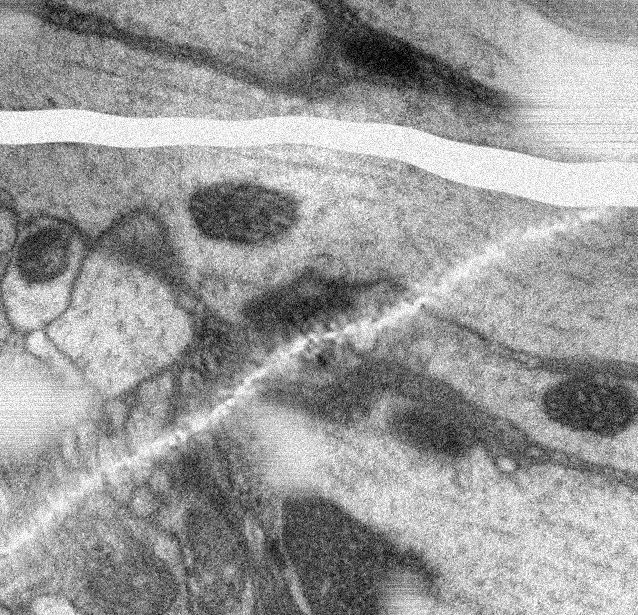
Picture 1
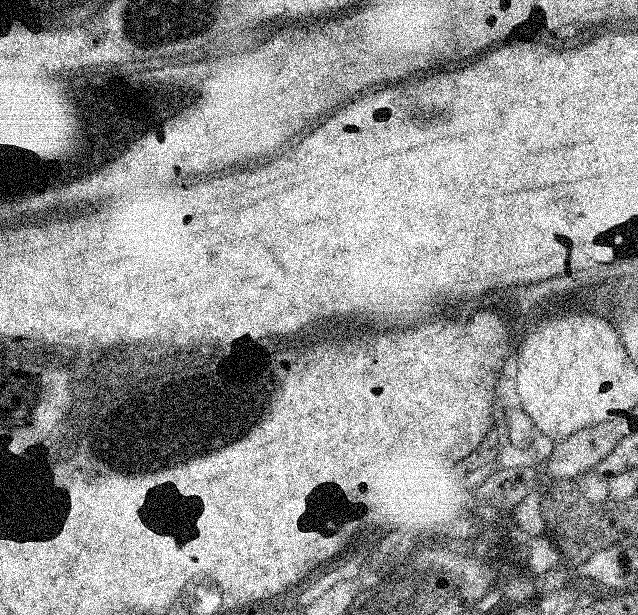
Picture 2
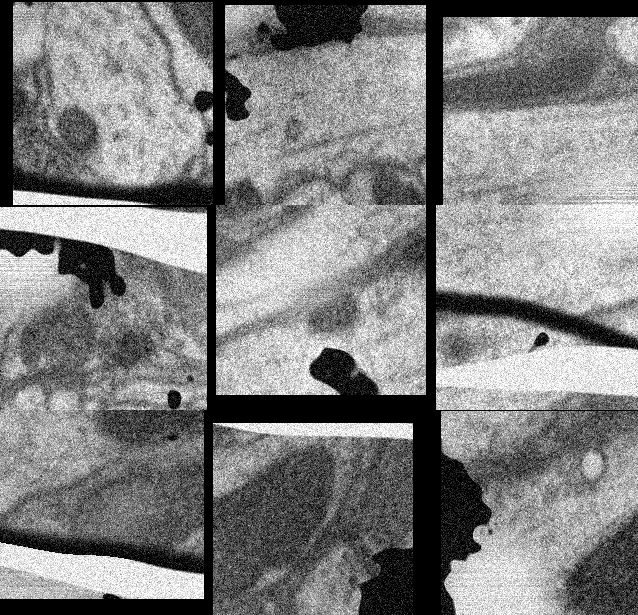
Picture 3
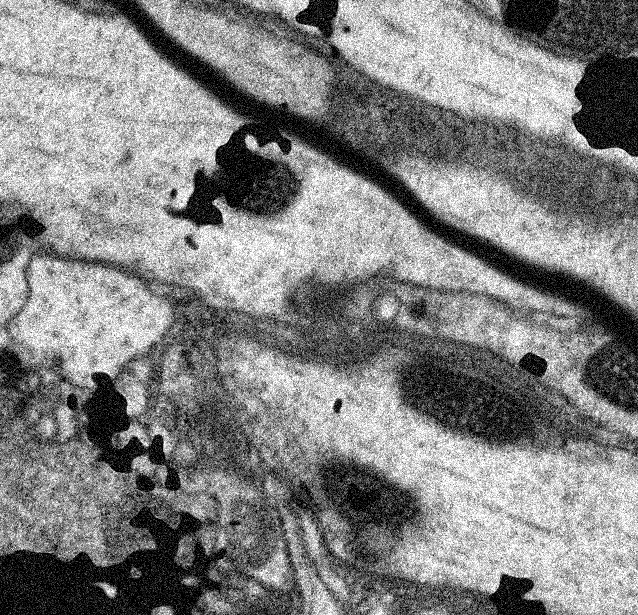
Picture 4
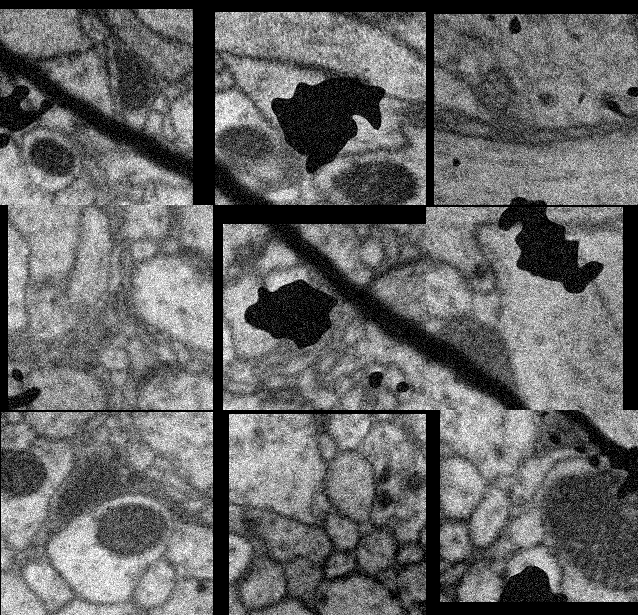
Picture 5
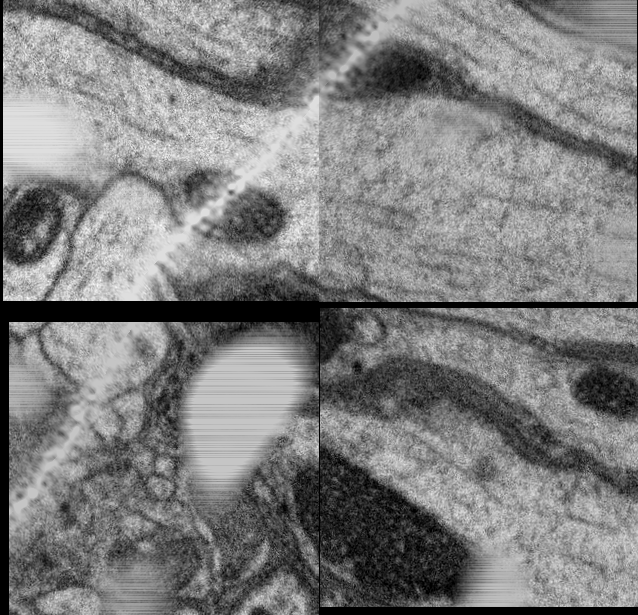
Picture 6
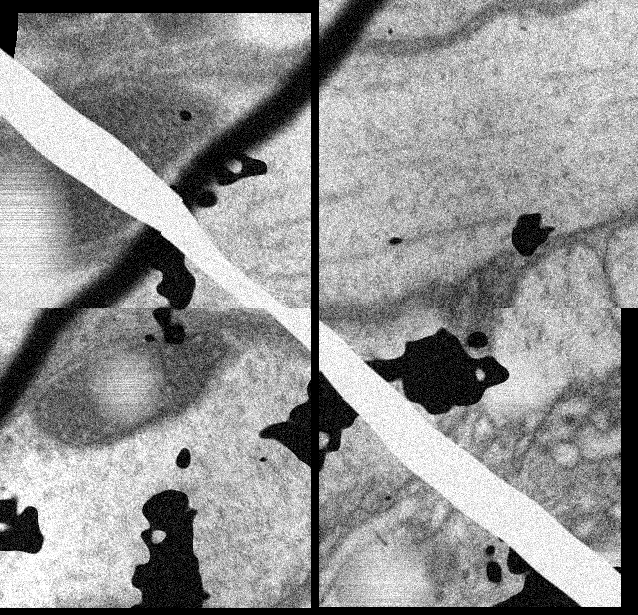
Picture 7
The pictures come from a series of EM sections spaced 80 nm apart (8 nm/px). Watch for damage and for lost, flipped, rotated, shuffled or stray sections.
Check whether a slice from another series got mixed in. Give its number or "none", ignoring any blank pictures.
5

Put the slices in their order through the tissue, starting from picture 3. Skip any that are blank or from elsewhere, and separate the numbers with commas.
3, 6, 1, 4, 7, 2

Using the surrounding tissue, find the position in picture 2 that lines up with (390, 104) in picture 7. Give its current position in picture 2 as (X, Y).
(393, 142)

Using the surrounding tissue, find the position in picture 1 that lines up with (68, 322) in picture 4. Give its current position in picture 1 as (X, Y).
(101, 334)

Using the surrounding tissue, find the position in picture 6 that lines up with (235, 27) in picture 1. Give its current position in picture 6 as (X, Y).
(241, 63)

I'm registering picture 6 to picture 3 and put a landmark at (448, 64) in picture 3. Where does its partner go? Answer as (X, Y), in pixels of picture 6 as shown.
(421, 36)

